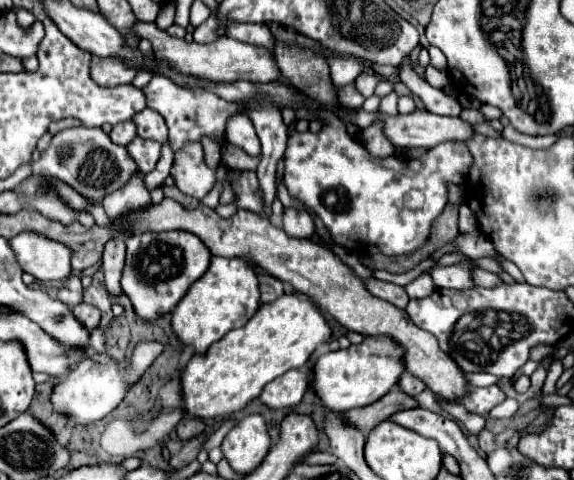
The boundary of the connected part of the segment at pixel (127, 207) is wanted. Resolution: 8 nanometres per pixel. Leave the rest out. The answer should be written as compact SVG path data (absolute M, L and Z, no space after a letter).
M137 173L137 175L131 177L131 181L129 181L123 189L119 189L119 191L107 195L107 197L101 201L101 205L105 207L107 217L109 217L111 221L117 221L119 217L123 217L123 215L127 215L127 213L143 211L143 207L149 207L149 205L151 205L151 195L149 195L149 191L145 189L143 177Z

